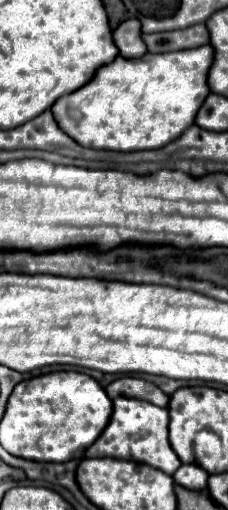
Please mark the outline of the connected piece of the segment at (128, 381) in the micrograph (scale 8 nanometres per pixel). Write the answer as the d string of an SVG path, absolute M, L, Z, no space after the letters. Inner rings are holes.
M132 376L118 378L106 386L106 392L112 400L118 396L126 396L126 398L146 400L146 402L152 402L152 404L162 406L162 408L168 406L168 396L156 384L146 382L142 378L132 378Z

